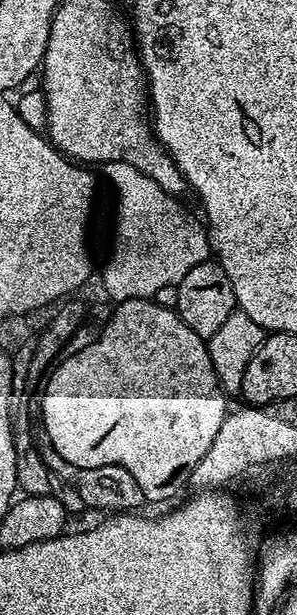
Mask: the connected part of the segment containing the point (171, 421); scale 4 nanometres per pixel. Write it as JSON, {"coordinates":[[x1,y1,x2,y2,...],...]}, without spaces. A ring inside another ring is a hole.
{"coordinates":[[128,299,124,303,116,303,114,309,116,312,109,317,108,324,103,324,98,339,86,349,65,354,55,364,51,374,47,376,46,382,48,381,48,384,45,385,41,398,45,427,50,433,54,449,62,458,70,461,70,465,78,465,82,469,98,469,106,465,132,467,138,485,142,485,145,500,149,504,164,503,167,499,174,498,183,487,189,486,193,467,198,465,198,461,202,461,202,457,206,457,206,449,210,449,214,437,218,437,218,429,222,429,222,421,226,414,226,406,224,407,226,396,214,373,214,365,210,361,207,342,200,339,198,333,191,331,180,320,173,308,159,307,152,299]]}

